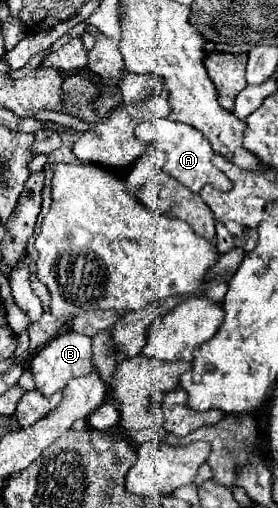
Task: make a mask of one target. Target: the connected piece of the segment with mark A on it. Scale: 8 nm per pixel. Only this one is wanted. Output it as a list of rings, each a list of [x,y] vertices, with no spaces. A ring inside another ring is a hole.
[[[167,118],[161,120],[147,120],[143,124],[139,124],[135,128],[135,136],[143,142],[147,142],[151,148],[163,150],[165,152],[165,172],[175,178],[179,184],[187,186],[193,194],[197,194],[205,184],[211,184],[217,190],[229,190],[233,184],[227,180],[227,176],[213,166],[211,158],[213,158],[213,148],[211,144],[201,136],[201,132],[195,132],[195,128],[189,128],[187,124],[181,122],[173,122]],[[169,144],[169,148],[167,148]]]

